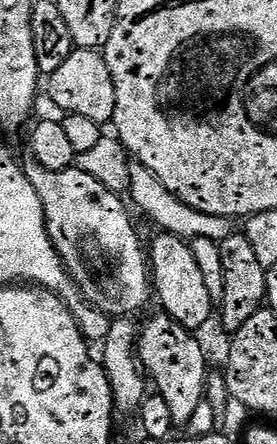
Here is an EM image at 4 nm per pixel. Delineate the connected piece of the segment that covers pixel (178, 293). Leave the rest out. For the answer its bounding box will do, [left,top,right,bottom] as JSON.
[150,231,214,331]

